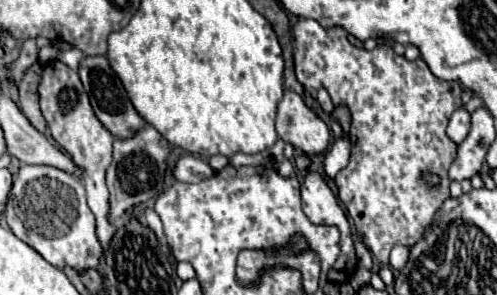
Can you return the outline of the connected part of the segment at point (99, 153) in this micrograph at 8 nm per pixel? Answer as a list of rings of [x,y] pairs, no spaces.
[[[52,61],[44,67],[44,75],[38,87],[40,93],[40,107],[42,107],[42,115],[48,123],[50,135],[54,137],[54,141],[66,149],[66,153],[72,157],[72,161],[76,163],[76,167],[80,167],[82,173],[82,181],[86,185],[86,195],[88,195],[88,205],[92,209],[92,213],[96,215],[96,235],[102,243],[102,247],[106,249],[108,241],[112,239],[116,227],[108,223],[106,213],[108,213],[108,189],[104,183],[104,171],[112,161],[112,133],[108,133],[108,129],[104,129],[104,125],[98,121],[98,117],[94,115],[94,109],[90,105],[88,93],[84,91],[80,77],[74,69],[66,67],[60,61]]]

